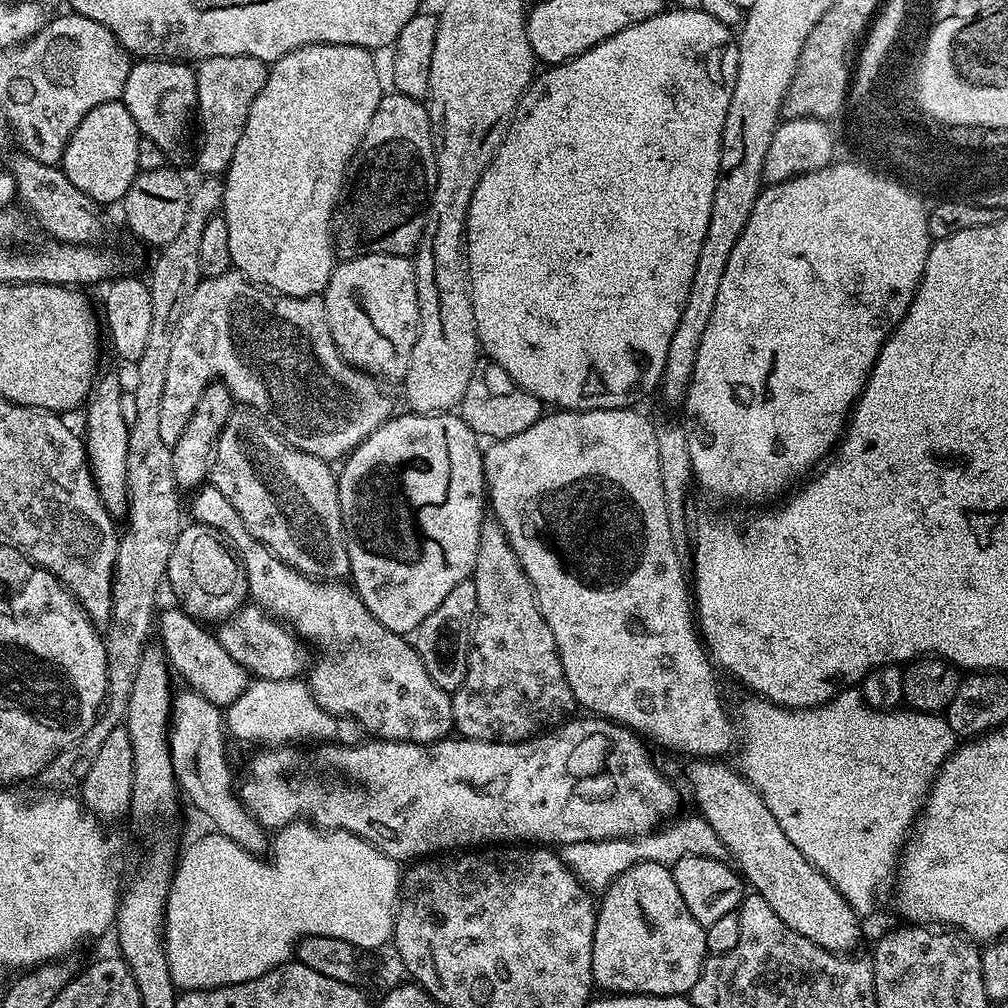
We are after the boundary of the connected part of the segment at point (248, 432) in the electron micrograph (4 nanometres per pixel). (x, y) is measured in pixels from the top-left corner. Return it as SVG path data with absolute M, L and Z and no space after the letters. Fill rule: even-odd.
M240 406L233 411L221 430L220 436L216 438L210 463L210 483L218 490L222 490L222 494L226 494L226 498L230 498L230 506L234 506L234 510L238 510L238 518L242 518L246 530L250 530L250 534L254 534L254 538L258 538L258 542L266 545L283 564L289 564L291 568L298 570L312 580L340 582L350 573L350 558L344 541L342 510L340 509L340 486L337 473L334 468L332 472L332 468L333 465L329 461L314 458L314 454L299 452L297 448L290 446L265 420L260 419L253 409Z

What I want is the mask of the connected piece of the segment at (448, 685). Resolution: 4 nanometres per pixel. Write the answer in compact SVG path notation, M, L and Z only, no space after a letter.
M469 578L458 582L446 599L439 604L422 622L414 633L414 645L421 658L422 666L434 682L449 694L462 686L468 669L468 651L472 645L472 623L476 621L478 606L478 590L474 590L474 582Z

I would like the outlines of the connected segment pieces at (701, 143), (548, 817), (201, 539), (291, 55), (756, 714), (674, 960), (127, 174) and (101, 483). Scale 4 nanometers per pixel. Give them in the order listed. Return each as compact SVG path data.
M699 7L672 8L659 12L656 16L646 18L610 38L606 38L598 46L586 50L581 56L568 60L565 64L554 64L545 67L529 84L522 98L516 104L516 113L508 124L508 131L504 133L504 141L494 158L486 166L480 176L478 186L474 186L474 194L470 198L470 208L466 214L464 227L464 243L466 245L466 263L468 278L472 293L472 309L476 333L480 339L481 353L487 359L498 362L522 390L534 394L541 405L551 406L556 410L570 412L585 412L599 408L631 408L639 405L643 396L655 393L660 387L660 379L666 366L666 350L670 350L670 338L674 338L674 330L678 330L678 318L682 318L682 310L686 306L686 298L690 298L690 282L694 282L694 266L698 266L698 253L702 251L702 242L706 238L706 226L710 226L710 210L714 202L714 186L720 169L720 147L722 146L722 130L726 122L726 110L730 110L730 98L734 94L734 82L738 74L738 40L733 29L724 25L710 14L701 11Z
M591 714L583 718L585 720L569 718L564 723L557 724L555 728L533 736L531 740L515 742L443 738L431 744L412 744L410 741L368 738L356 745L324 742L319 746L268 746L260 750L264 752L258 753L249 762L248 769L244 772L244 781L241 784L239 781L238 795L245 808L255 816L265 830L279 830L291 824L293 820L303 818L318 828L325 830L340 828L343 832L369 840L375 848L381 848L397 862L405 862L404 860L412 862L417 858L428 858L433 854L447 853L449 850L468 850L485 842L492 846L508 846L513 842L531 842L536 846L563 846L587 840L622 840L634 836L645 836L647 832L659 828L675 813L672 811L679 806L680 796L676 793L675 786L656 769L656 764L648 753L649 745L631 728L625 728L615 720L605 720Z
M189 523L178 538L174 546L174 554L170 554L168 563L167 583L172 583L172 592L177 596L179 607L183 608L187 616L195 620L209 622L223 622L233 616L246 600L246 585L244 583L244 569L233 549L218 535L215 528L207 528L205 524Z
M307 44L298 50L288 52L280 60L269 67L268 77L258 90L258 98L254 98L254 106L250 106L250 114L246 118L246 126L242 130L242 138L238 138L238 150L234 150L234 158L230 162L224 181L224 202L222 215L226 227L230 229L230 258L232 268L245 276L252 283L265 290L271 290L282 296L320 296L328 287L328 279L338 257L332 242L332 214L342 195L346 184L346 173L349 171L352 158L355 156L366 129L370 127L370 118L374 118L374 110L378 110L378 102L382 95L380 89L380 72L376 69L376 60L371 51L358 46L345 44Z
M855 687L846 688L830 702L819 704L817 708L783 708L763 698L748 698L740 708L740 720L738 716L738 728L742 733L742 739L738 744L740 752L740 764L738 771L749 784L753 784L760 792L762 802L778 818L778 826L798 850L806 856L830 882L841 892L842 898L846 900L856 913L865 914L876 904L876 895L884 883L893 879L900 863L904 845L913 831L914 825L923 809L928 792L940 773L940 768L947 762L948 757L958 747L958 737L954 730L950 730L947 719L943 715L934 712L913 712L911 710L885 710L883 708L870 708L865 705L864 697L860 695Z
M645 860L632 864L630 870L623 872L617 880L608 885L602 896L604 898L600 898L598 902L596 925L594 926L594 942L592 943L593 985L605 993L623 994L625 996L682 996L691 993L694 982L698 982L698 978L704 969L704 961L708 959L710 953L706 946L705 925L698 923L694 918L694 914L690 914L690 910L686 910L686 902L682 902L682 894L678 890L678 882L674 882L671 867L667 864L646 862Z
M111 100L86 114L82 122L68 139L64 151L62 167L66 178L82 190L94 202L107 206L123 201L126 190L130 190L130 182L134 182L138 171L138 142L142 139L134 118L130 118L130 110L120 100Z
M101 371L97 375L92 391L88 393L88 436L86 453L90 461L92 481L100 495L102 506L114 518L128 515L128 487L126 486L126 450L128 449L128 423L122 418L122 398L120 376L116 372Z

